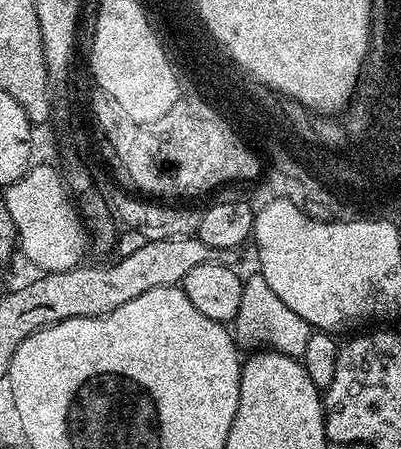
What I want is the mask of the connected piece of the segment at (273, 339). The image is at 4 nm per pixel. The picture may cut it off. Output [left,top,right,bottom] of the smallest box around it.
[233,274,312,358]

